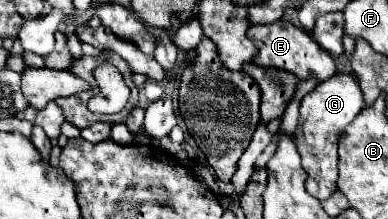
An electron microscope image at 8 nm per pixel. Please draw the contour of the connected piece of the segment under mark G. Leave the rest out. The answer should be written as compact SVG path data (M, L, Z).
M333 75L317 85L315 91L301 99L301 117L295 129L295 145L301 155L303 169L307 171L307 193L323 201L337 191L337 145L339 133L363 109L363 93L351 75Z

